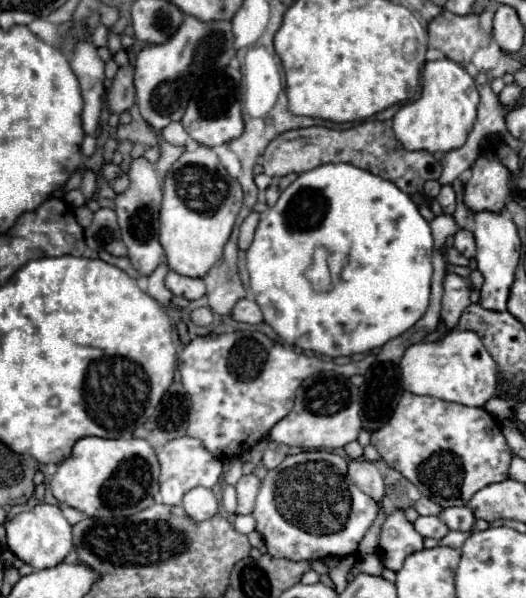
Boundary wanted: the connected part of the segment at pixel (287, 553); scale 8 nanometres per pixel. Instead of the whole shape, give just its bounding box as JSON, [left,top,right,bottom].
[252,451,376,561]

